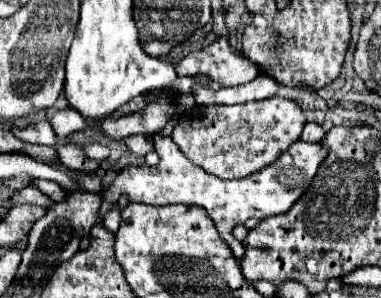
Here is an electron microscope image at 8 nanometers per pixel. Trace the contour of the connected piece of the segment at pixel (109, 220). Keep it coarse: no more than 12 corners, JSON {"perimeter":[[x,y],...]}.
{"perimeter":[[114,206],[102,222],[112,234],[120,224],[120,210]]}

